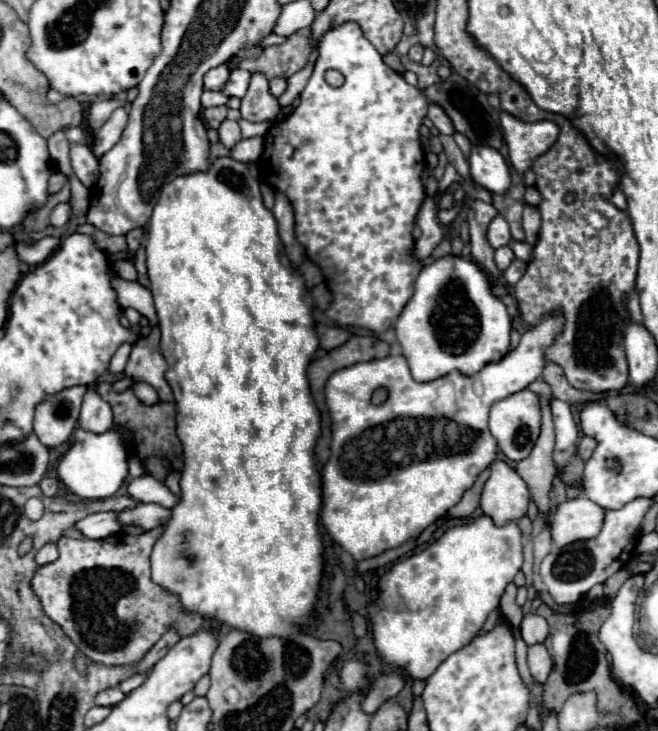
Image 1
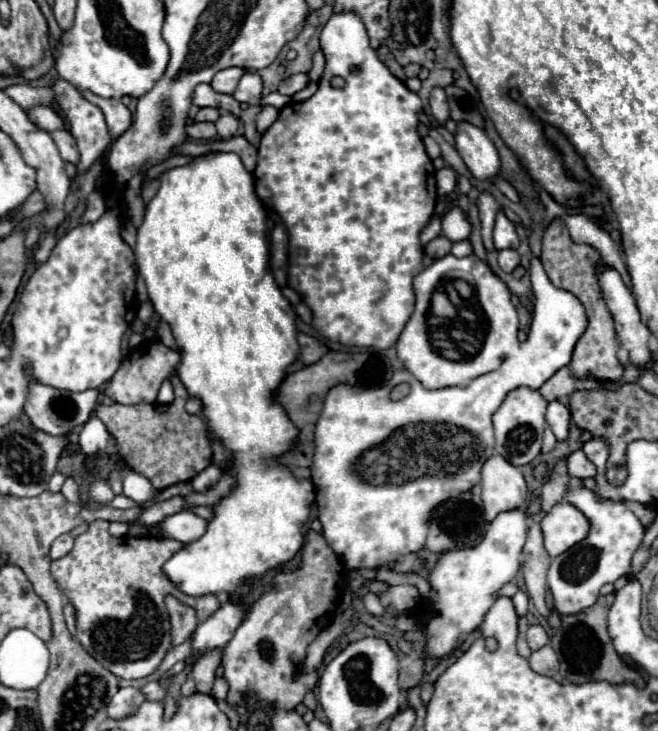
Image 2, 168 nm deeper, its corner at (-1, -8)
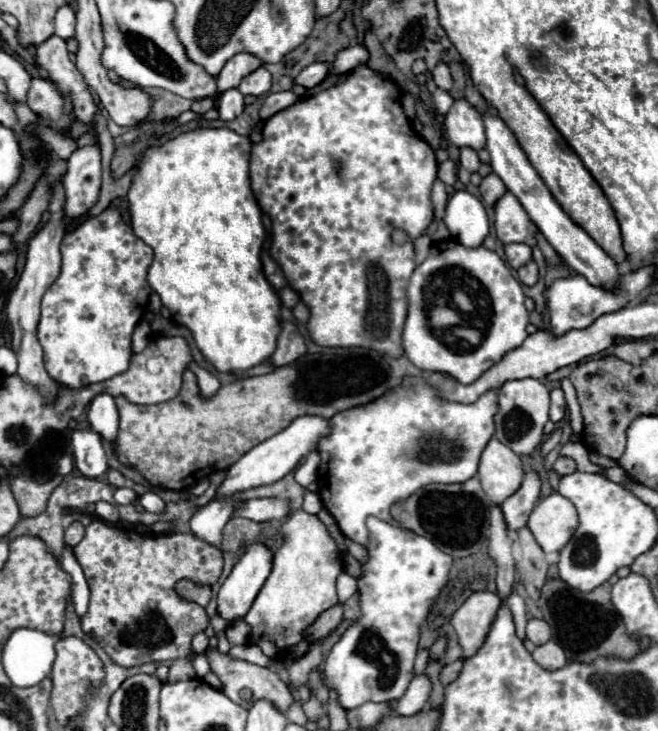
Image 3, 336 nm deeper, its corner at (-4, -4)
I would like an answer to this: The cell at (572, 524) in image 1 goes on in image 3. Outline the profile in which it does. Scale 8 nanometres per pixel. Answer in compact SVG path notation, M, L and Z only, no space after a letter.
M552 493L536 503L528 529L546 553L560 551L578 529L578 511L574 511L574 505L566 497Z

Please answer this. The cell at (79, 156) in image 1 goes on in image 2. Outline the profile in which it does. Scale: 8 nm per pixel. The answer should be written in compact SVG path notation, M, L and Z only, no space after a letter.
M67 129L51 131L51 137L53 137L53 141L55 141L55 145L57 145L57 149L65 161L71 161L71 163L79 161L79 151L77 151L75 139Z

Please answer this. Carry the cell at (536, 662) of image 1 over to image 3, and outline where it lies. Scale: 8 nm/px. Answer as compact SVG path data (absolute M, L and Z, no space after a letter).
M548 641L548 643L544 643L544 645L538 645L538 647L534 649L532 657L534 657L534 661L536 661L540 667L544 667L544 669L548 669L548 671L560 669L560 667L566 665L566 655L564 655L562 647L560 647L558 643L554 643L554 641Z

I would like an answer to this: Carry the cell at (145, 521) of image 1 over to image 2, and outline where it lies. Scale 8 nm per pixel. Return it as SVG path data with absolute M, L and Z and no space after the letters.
M181 511L177 515L163 519L161 527L163 527L163 537L171 537L183 543L193 543L205 535L209 521L205 517L195 515L193 511Z

